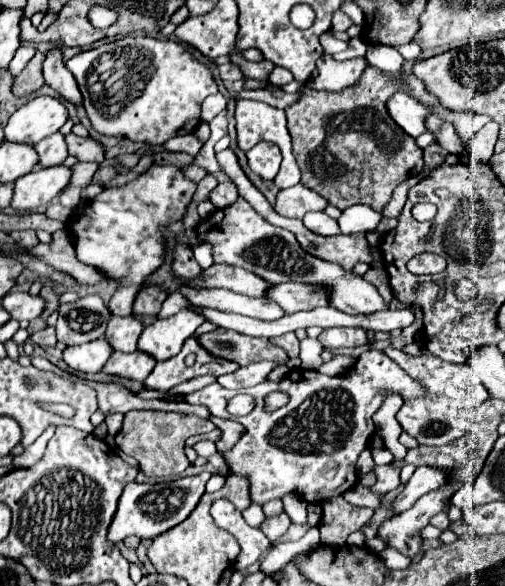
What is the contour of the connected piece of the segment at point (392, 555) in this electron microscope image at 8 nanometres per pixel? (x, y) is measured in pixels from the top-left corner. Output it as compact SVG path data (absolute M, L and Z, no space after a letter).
M386 548L384 552L380 552L380 558L384 560L384 564L388 566L388 568L406 568L406 564L410 564L412 560L408 558L408 556L402 556L396 548Z

